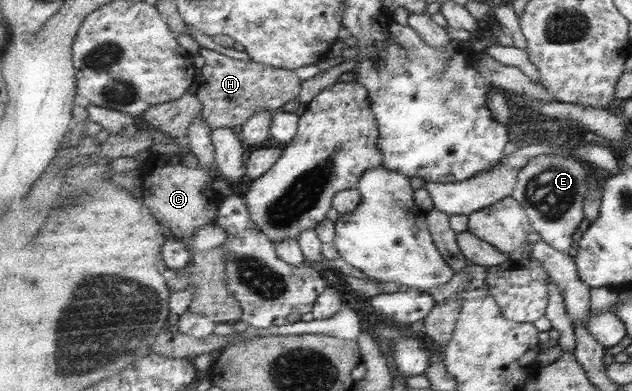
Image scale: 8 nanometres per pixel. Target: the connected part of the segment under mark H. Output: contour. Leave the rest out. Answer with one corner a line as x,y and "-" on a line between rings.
200,47
199,54
204,57
205,65
201,68
202,81
199,83
196,92
197,98
203,102
203,118
211,128
231,127
240,129
255,115
261,111
276,113
291,100
299,99
302,92
301,78
295,74
294,70
275,68
267,66
253,60
239,60
220,52

